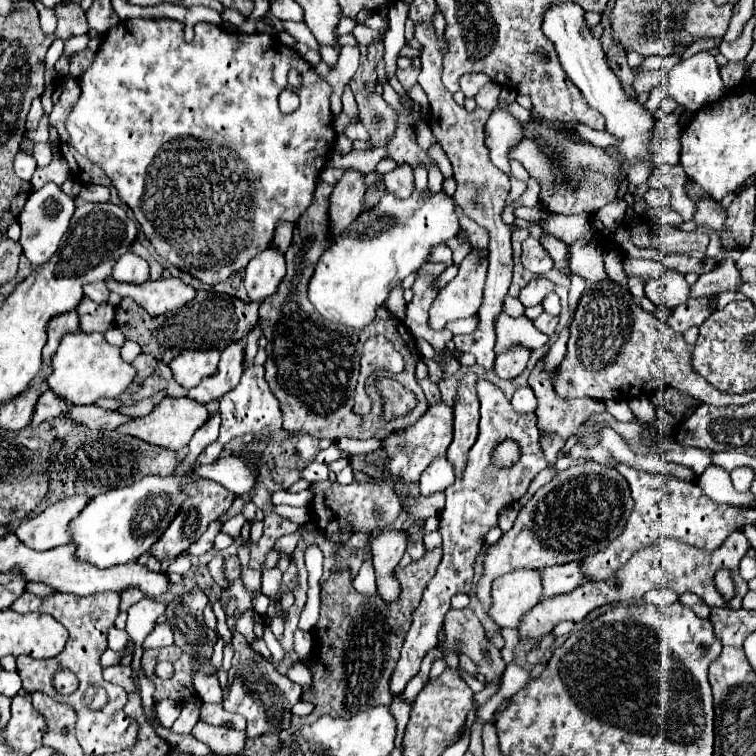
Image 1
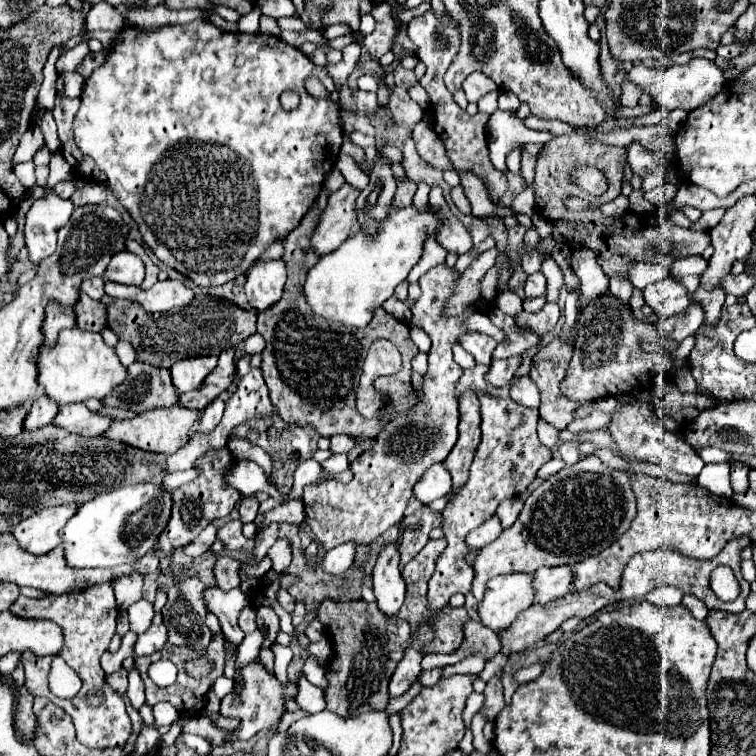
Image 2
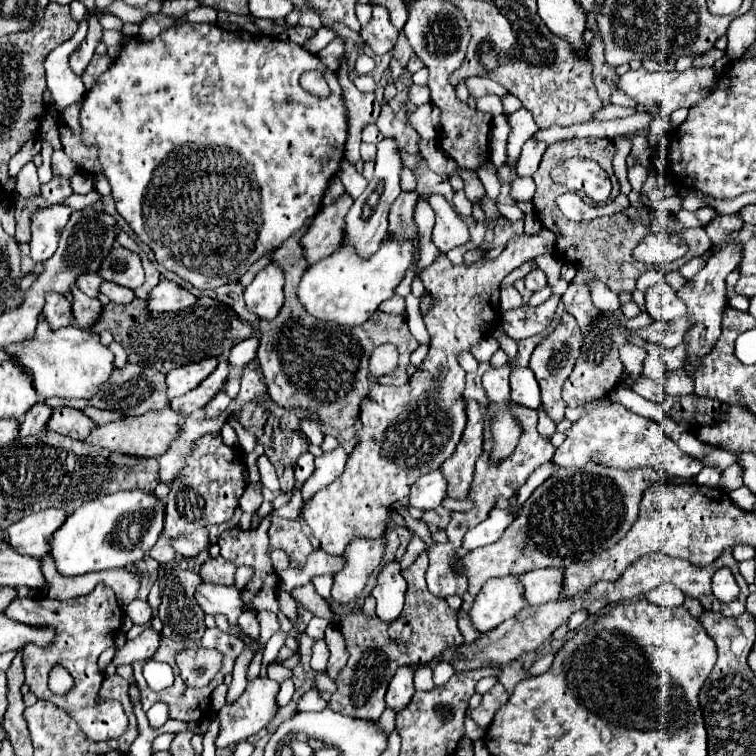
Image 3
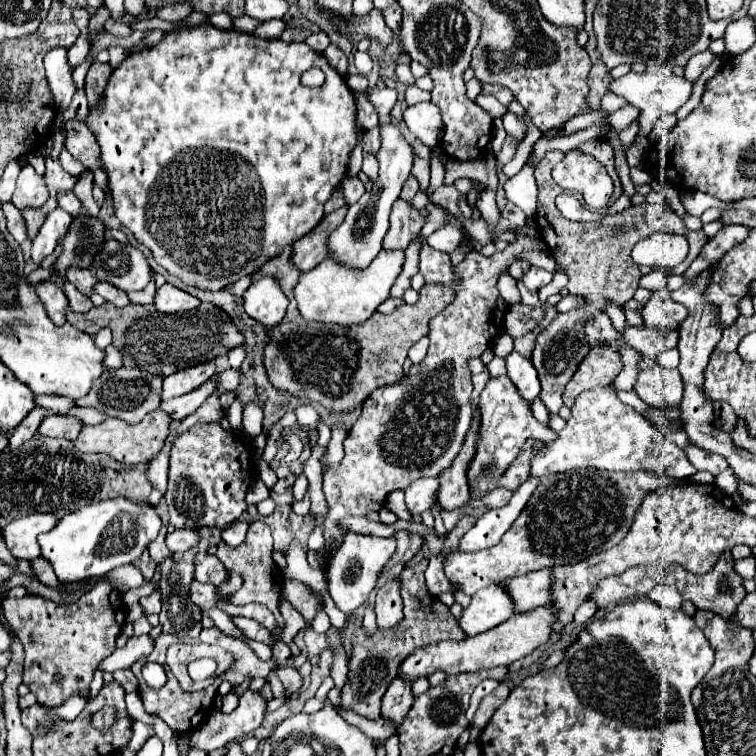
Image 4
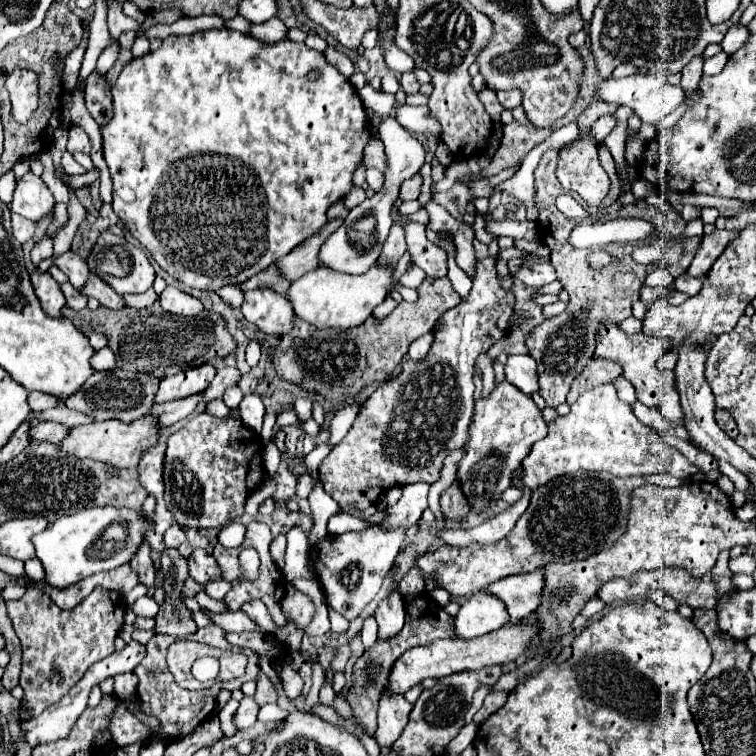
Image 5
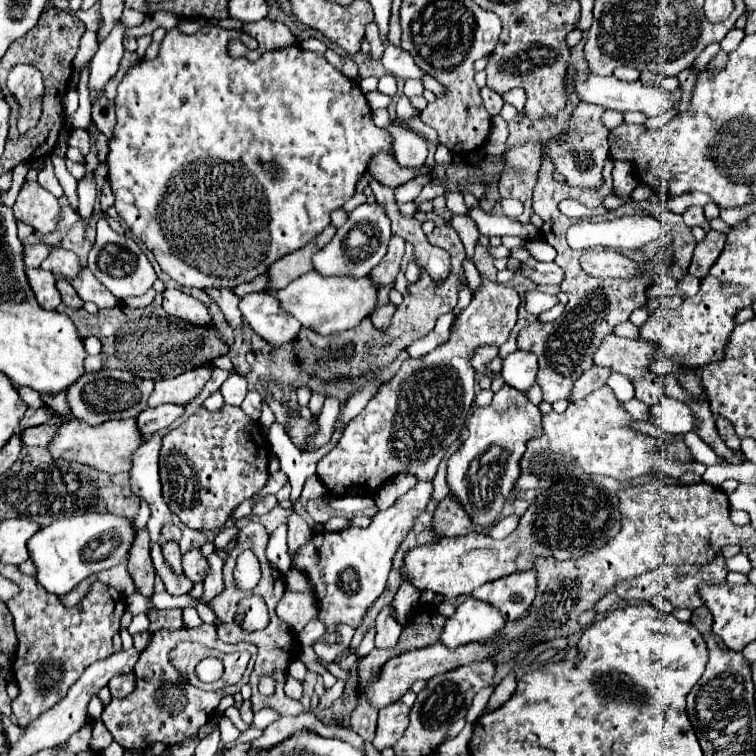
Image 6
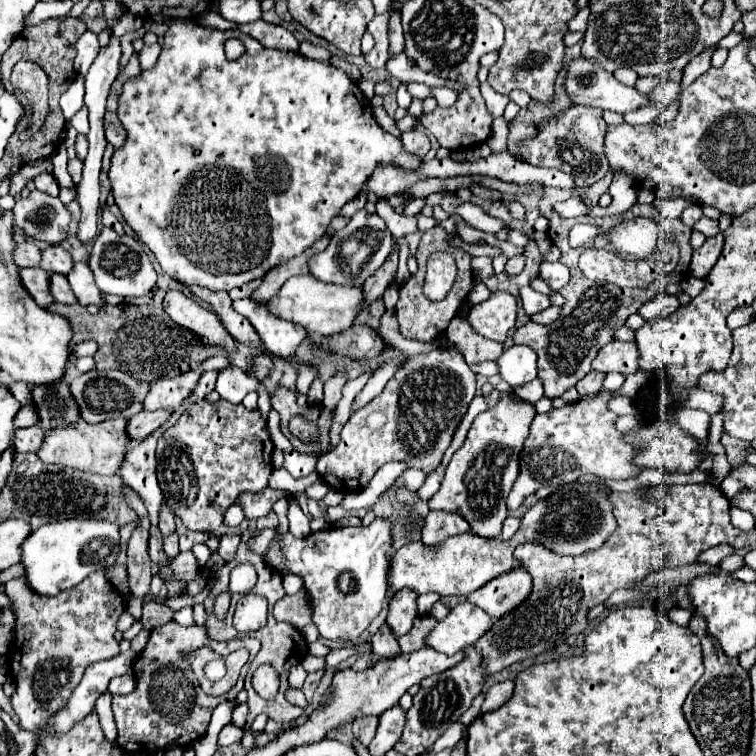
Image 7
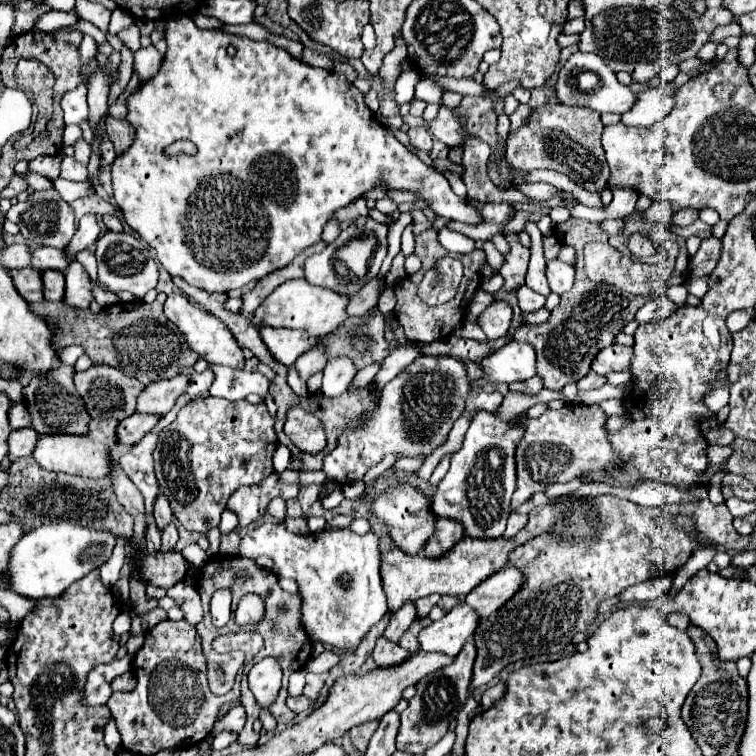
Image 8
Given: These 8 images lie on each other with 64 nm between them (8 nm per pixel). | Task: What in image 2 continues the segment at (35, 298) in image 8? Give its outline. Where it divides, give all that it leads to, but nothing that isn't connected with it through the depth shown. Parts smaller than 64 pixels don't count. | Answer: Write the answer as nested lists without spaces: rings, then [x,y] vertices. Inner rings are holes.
[[[50,302],[46,306],[46,314],[44,314],[44,326],[42,332],[46,336],[46,344],[52,346],[56,344],[56,336],[60,330],[64,328],[74,328],[76,326],[76,316],[72,308],[64,308],[58,302]]]

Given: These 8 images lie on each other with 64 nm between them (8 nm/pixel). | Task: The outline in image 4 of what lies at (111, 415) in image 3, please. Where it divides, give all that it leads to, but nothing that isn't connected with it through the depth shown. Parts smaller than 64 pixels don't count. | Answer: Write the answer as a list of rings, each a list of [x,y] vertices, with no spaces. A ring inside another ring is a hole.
[[[70,408],[68,412],[64,412],[64,416],[70,418],[78,418],[82,424],[98,424],[100,420],[106,420],[108,416],[98,412],[96,408]]]

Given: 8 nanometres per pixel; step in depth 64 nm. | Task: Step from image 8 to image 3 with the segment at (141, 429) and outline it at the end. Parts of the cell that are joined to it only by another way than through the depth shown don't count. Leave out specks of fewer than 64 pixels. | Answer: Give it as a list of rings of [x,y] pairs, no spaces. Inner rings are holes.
[[[220,362],[218,368],[212,372],[212,376],[208,376],[198,388],[194,388],[192,392],[188,392],[184,396],[178,396],[178,398],[170,400],[170,408],[174,412],[186,414],[186,416],[200,410],[200,408],[204,408],[214,398],[214,394],[218,392],[218,388],[226,380],[226,376],[228,376],[228,364]]]

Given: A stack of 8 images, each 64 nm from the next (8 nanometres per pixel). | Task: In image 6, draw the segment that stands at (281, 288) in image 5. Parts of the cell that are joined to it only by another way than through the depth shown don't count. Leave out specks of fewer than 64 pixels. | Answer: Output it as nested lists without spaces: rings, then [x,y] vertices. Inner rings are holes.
[[[268,274],[258,276],[258,278],[255,278],[250,282],[244,282],[233,290],[240,298],[242,298],[248,293],[264,291],[266,288],[268,288]]]

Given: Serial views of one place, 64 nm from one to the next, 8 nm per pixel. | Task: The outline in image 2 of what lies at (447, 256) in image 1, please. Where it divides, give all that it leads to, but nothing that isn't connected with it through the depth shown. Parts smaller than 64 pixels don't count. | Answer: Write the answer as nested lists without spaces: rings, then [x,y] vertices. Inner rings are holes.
[[[427,237],[419,262],[409,272],[406,281],[411,284],[419,280],[430,268],[445,261],[448,252],[435,239]]]

